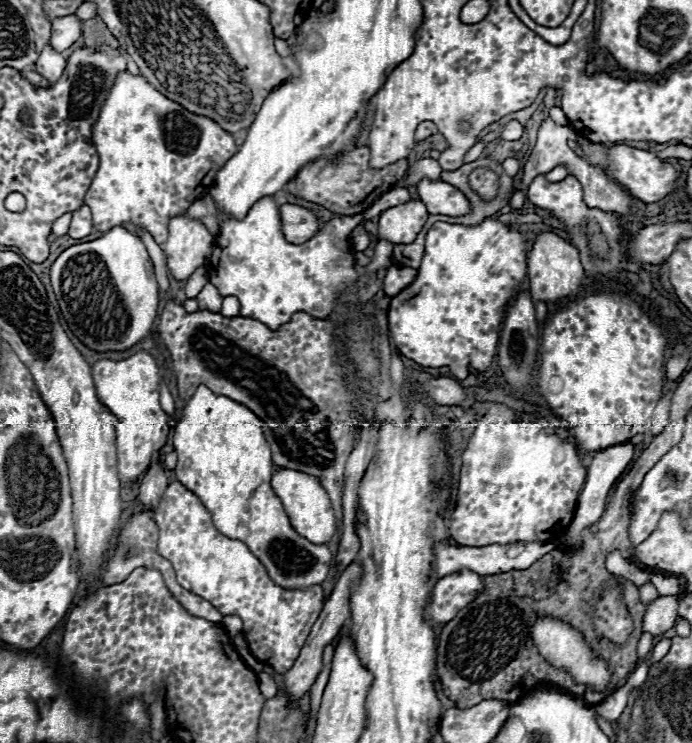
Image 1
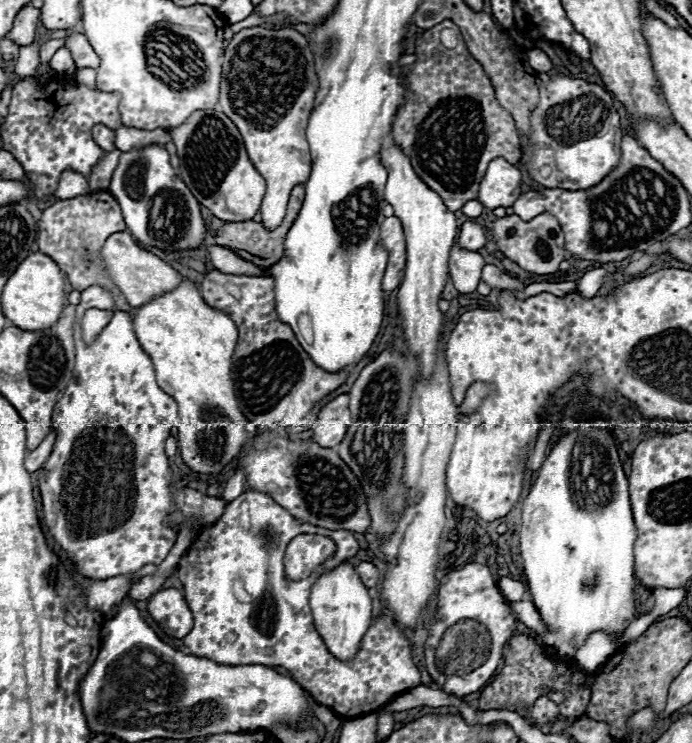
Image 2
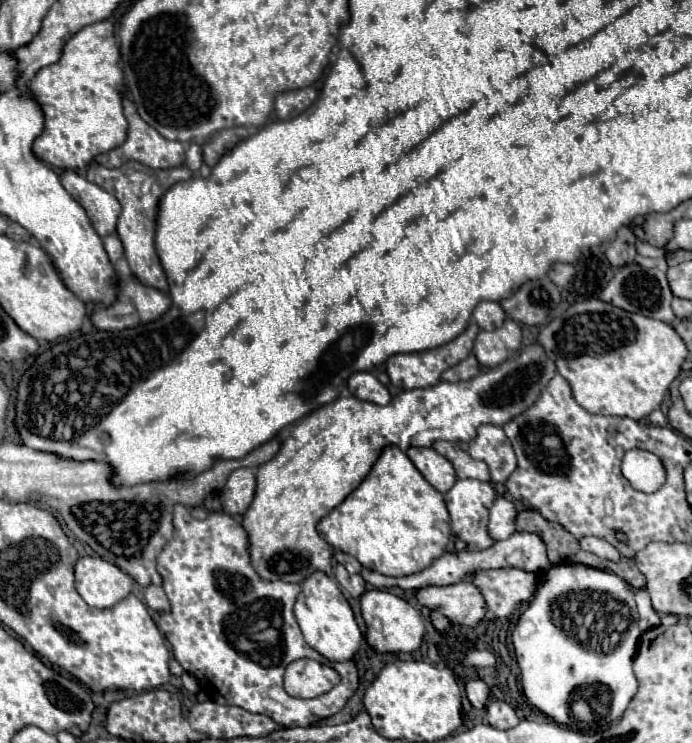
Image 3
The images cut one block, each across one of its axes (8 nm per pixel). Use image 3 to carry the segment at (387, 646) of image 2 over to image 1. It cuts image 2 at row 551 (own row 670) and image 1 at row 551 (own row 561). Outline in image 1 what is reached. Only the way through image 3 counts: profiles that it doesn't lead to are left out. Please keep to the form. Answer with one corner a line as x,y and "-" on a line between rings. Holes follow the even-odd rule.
172,482
166,488
154,510
154,520
160,528
158,554
172,562
178,584
214,604
224,616
240,616
250,652
278,674
290,670
310,634
310,626
318,618
318,612
322,612
322,586
298,592
278,588
248,546
220,534
200,498
180,482

